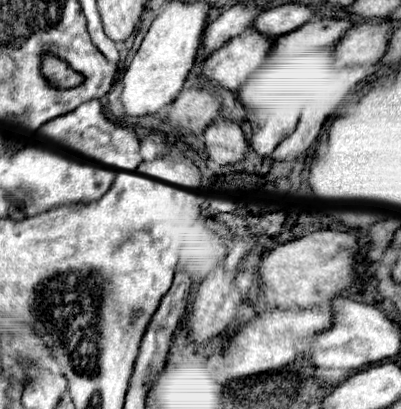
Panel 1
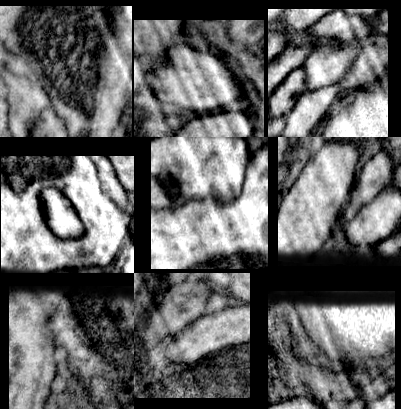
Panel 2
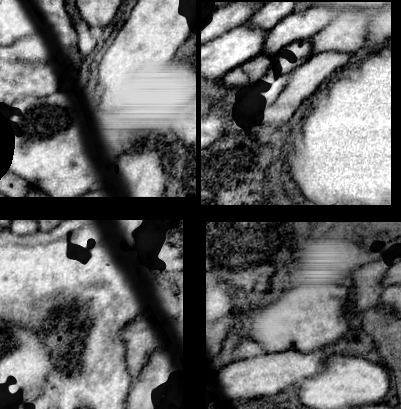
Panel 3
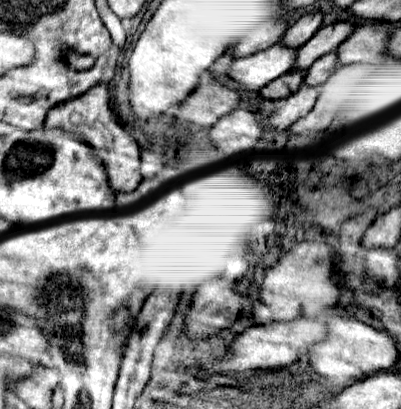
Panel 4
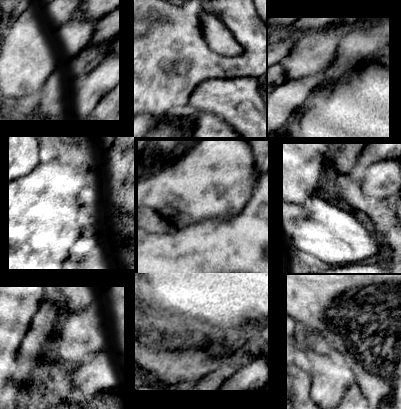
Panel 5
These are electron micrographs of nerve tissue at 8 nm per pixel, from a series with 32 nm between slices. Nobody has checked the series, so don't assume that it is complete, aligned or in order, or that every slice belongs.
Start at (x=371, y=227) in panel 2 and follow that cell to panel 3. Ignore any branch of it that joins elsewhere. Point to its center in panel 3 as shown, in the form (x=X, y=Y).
(x=214, y=59)

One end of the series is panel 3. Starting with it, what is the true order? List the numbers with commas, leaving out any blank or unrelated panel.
3, 4, 1, 5, 2

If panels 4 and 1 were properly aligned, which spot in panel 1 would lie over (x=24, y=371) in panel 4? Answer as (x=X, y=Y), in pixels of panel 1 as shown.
(x=33, y=382)

